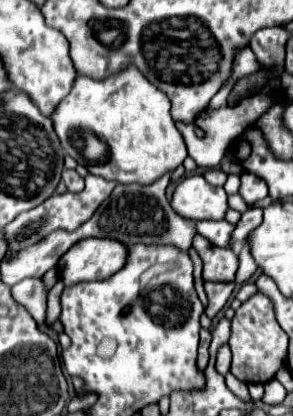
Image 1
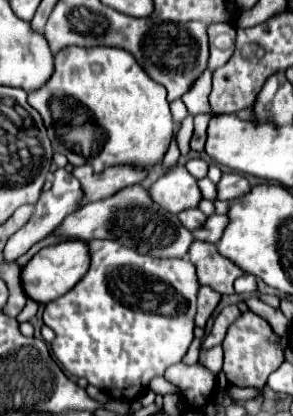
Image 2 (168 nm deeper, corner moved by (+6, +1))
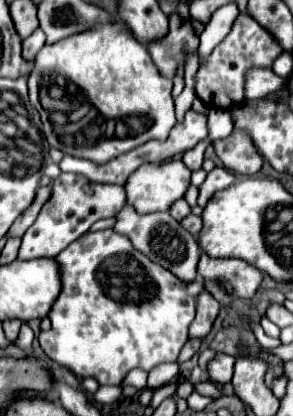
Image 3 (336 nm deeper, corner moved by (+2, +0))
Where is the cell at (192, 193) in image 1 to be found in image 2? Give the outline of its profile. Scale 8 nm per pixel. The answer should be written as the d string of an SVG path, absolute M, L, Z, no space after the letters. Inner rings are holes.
M185 165L169 167L149 187L149 195L169 213L181 213L185 209L197 207L197 203L201 201L197 179L185 169Z

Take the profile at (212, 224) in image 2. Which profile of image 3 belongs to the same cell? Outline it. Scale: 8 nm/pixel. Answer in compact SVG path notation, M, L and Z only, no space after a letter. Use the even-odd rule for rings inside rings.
M189 214L189 218L181 220L181 226L185 226L185 230L189 230L193 236L197 236L201 232L201 228L203 228L203 220L201 220L201 216Z

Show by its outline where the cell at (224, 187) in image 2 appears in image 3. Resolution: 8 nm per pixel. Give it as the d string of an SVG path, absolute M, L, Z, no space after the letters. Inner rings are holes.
M217 166L215 170L211 170L203 182L203 186L199 188L199 206L207 206L207 202L211 200L211 196L219 190L229 188L233 182L237 180L237 176L227 170L225 166Z

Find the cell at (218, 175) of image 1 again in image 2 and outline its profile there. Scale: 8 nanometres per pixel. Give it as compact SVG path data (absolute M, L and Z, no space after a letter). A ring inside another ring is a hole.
M189 159L185 167L187 167L187 171L189 171L195 179L203 179L203 177L207 175L207 167L209 167L209 165L207 165L205 159Z

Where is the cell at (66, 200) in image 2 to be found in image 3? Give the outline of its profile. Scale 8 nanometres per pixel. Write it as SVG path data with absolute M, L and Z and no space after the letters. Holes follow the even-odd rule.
M61 174L53 180L51 198L43 204L37 220L21 238L19 246L19 260L31 258L55 258L61 250L65 250L73 240L85 234L93 222L101 218L111 218L121 210L125 204L125 190L123 186L115 184L91 184L89 180L81 178L79 174Z

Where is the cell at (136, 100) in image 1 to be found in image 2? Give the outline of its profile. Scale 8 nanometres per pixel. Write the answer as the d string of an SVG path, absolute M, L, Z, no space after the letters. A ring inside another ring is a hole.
M73 45L73 47L61 49L61 53L53 57L55 57L53 77L49 77L49 81L41 89L29 93L29 105L41 113L53 151L63 153L71 165L89 163L95 169L95 173L101 173L105 167L111 167L111 165L127 165L127 163L139 165L139 167L153 167L155 163L163 159L171 143L171 137L173 137L173 117L169 111L169 103L167 103L167 91L163 85L149 79L149 75L141 69L141 65L137 65L131 53L127 53L125 49L117 49L117 47L85 49L85 47ZM55 103L61 103L65 107L69 105L71 111L75 113L85 111L89 119L81 125L65 121L63 117L67 115L67 111L59 107L55 111L53 107Z

